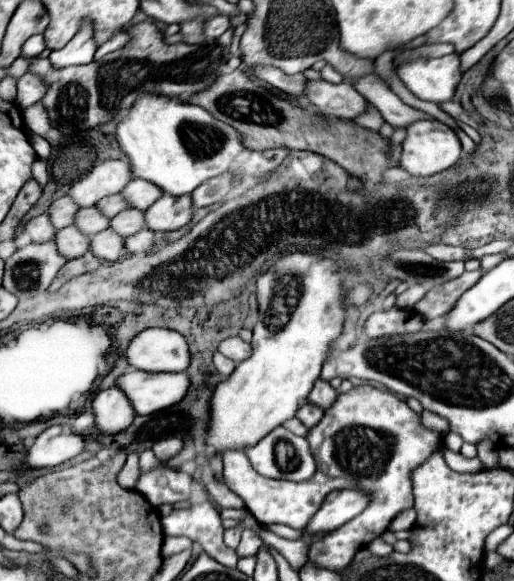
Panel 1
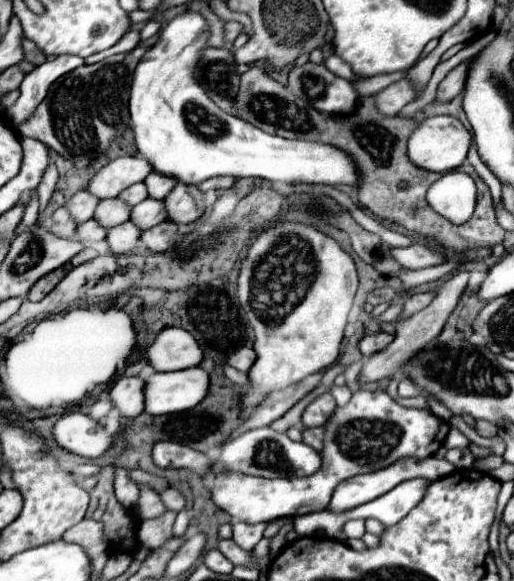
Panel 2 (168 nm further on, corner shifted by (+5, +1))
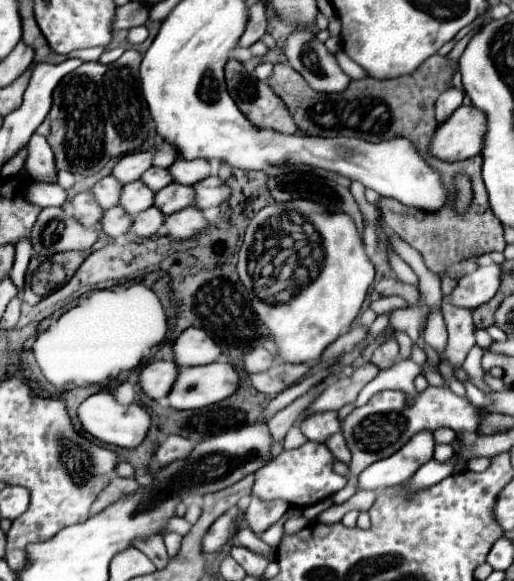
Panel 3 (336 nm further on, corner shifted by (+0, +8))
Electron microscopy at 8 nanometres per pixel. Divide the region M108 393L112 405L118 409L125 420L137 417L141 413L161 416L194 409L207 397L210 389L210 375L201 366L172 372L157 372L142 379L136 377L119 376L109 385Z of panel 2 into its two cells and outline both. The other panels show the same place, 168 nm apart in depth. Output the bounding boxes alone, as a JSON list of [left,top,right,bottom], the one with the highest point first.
[[144,366,210,416],[108,376,144,420]]

